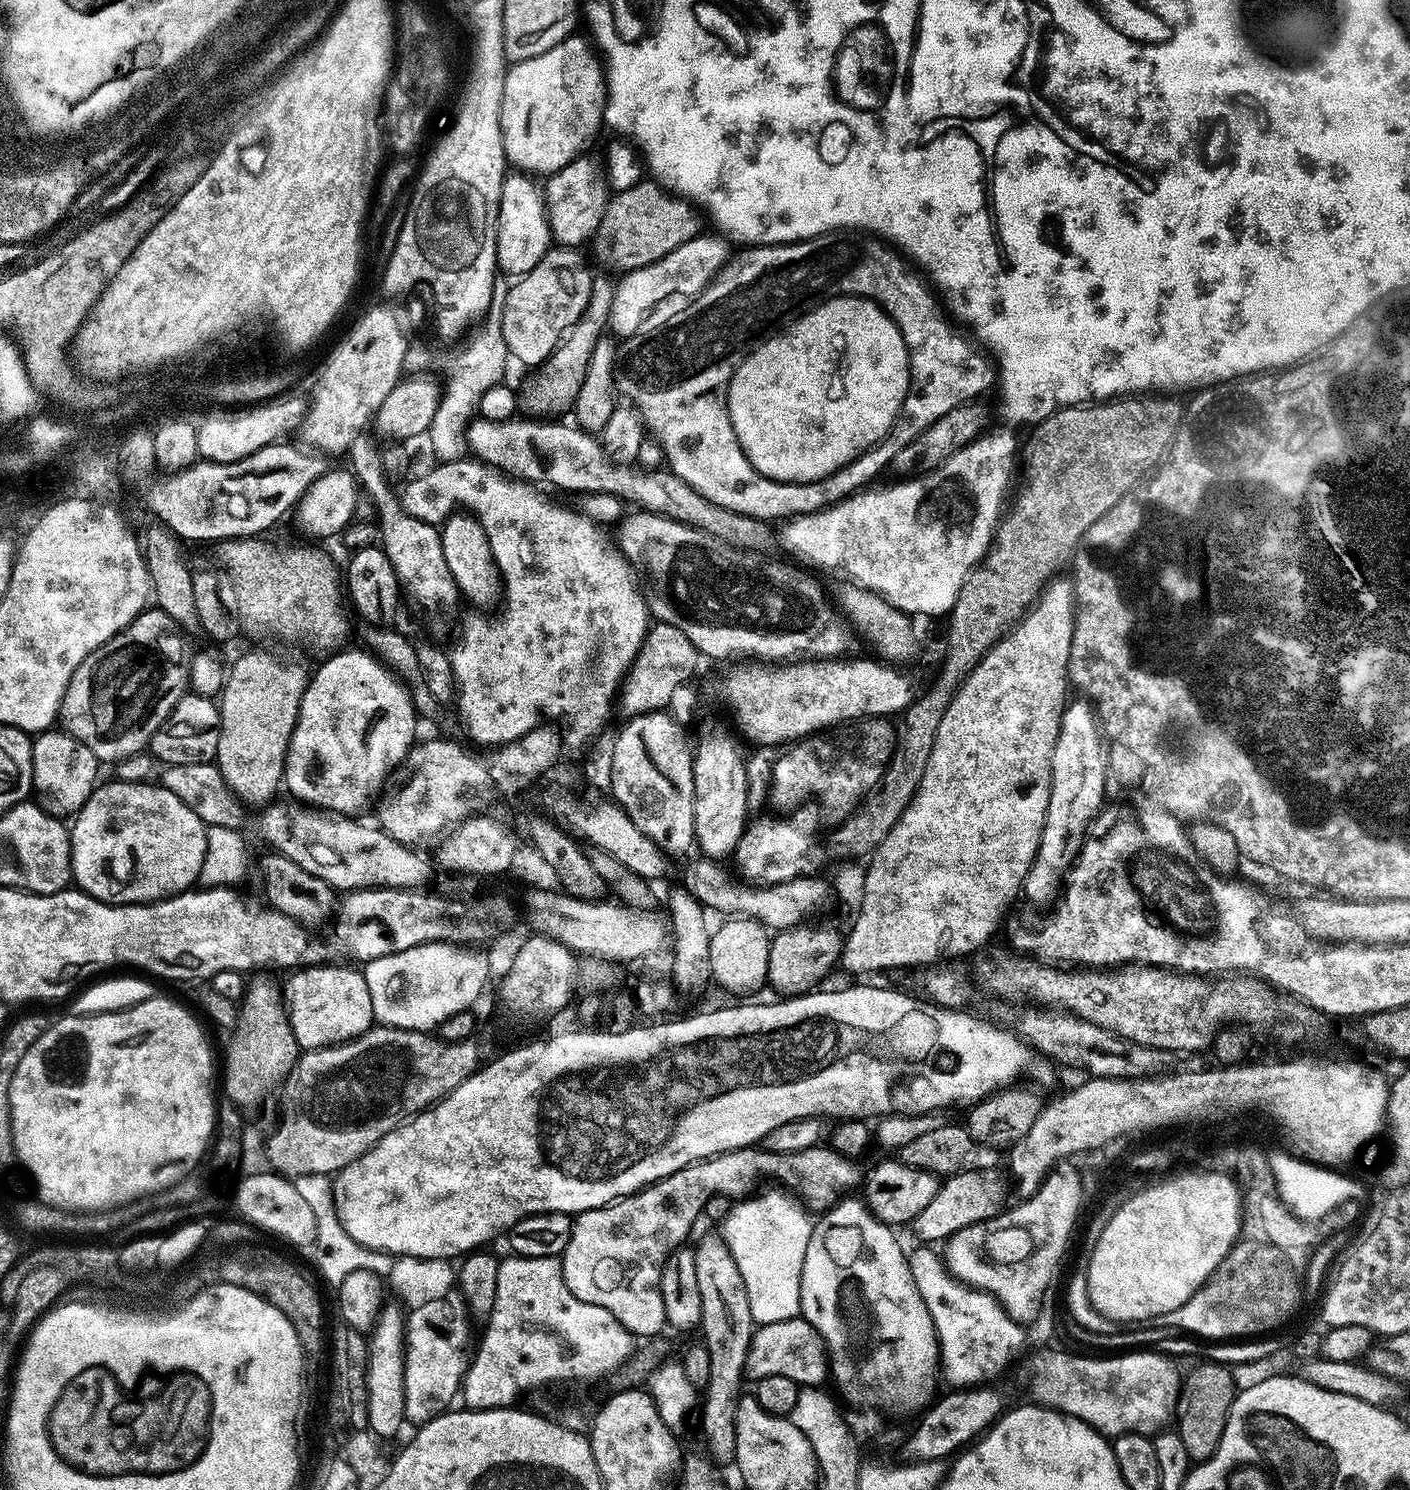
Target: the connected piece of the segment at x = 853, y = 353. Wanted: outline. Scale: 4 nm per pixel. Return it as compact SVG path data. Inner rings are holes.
M835 296L797 315L780 331L764 340L751 355L744 359L732 375L727 392L727 408L739 445L742 446L751 465L759 473L774 481L809 484L812 481L820 481L824 477L832 476L838 469L856 460L888 435L893 423L900 416L901 408L908 396L910 380L908 344L902 338L897 324L885 314L884 309L872 299L866 299L864 296Z

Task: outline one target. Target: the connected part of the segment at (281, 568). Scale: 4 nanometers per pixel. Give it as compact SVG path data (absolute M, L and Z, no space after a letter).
M245 538L242 540L222 540L215 545L216 552L220 555L219 567L225 573L236 579L236 584L240 589L236 592L236 600L240 603L238 607L238 624L241 629L244 628L252 636L277 636L280 640L308 640L308 644L316 652L324 652L320 654L331 654L341 651L349 643L348 640L348 616L344 613L344 604L340 601L340 592L342 596L342 572L336 569L336 564L324 552L318 552L314 548L275 548L272 544L263 544L260 538Z

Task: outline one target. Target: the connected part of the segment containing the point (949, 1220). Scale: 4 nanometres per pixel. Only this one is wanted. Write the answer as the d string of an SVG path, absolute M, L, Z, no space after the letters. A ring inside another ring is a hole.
M988 1168L985 1172L968 1171L961 1170L956 1175L947 1177L941 1183L938 1194L934 1194L932 1201L922 1209L922 1214L912 1220L910 1228L911 1231L916 1231L916 1236L920 1239L917 1241L943 1242L958 1230L991 1219L1004 1206L1002 1204L1008 1196L1008 1190L1003 1178L994 1169Z

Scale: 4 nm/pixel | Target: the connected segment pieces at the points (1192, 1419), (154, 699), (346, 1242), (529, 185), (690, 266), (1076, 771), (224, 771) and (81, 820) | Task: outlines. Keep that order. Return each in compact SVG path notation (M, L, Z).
M1203 1362L1192 1373L1185 1375L1180 1389L1180 1401L1176 1404L1175 1431L1180 1433L1186 1446L1189 1461L1209 1460L1222 1442L1222 1430L1226 1430L1226 1418L1237 1394L1230 1367L1220 1363Z
M155 606L141 612L138 619L130 622L130 626L110 638L110 642L98 646L98 650L87 656L78 670L74 670L60 703L59 727L90 746L101 762L119 762L128 756L143 753L174 706L178 706L180 699L190 691L190 664L194 648L188 645L187 639L189 637L184 629L174 622L174 618L170 618L170 614Z
M310 1174L295 1177L293 1181L298 1194L309 1203L316 1220L316 1262L324 1279L328 1280L334 1288L346 1283L350 1274L360 1269L383 1273L389 1267L390 1258L387 1253L370 1251L360 1243L350 1238L341 1220L337 1216L335 1183L329 1176L322 1174Z
M519 170L504 178L496 227L496 267L503 275L505 272L508 278L519 278L534 270L534 266L542 262L542 258L554 244L548 225L548 211L544 205L544 190L535 182L537 183L531 175Z
M696 235L664 258L633 272L625 272L615 281L614 302L608 323L617 337L639 337L644 334L644 324L652 324L657 330L663 328L670 318L674 318L674 314L686 310L693 298L702 294L704 287L723 270L730 259L729 241L723 235L711 235Z
M1079 699L1065 707L1060 719L1060 733L1052 755L1050 802L1044 829L1034 862L1024 879L1023 895L1028 895L1036 904L1051 905L1061 895L1068 869L1080 853L1088 829L1105 803L1104 783L1110 780L1110 760L1095 707L1087 699Z
M264 648L242 653L227 669L224 691L218 697L220 733L214 763L219 768L222 778L226 778L226 786L234 790L236 797L245 806L253 806L252 804L267 806L279 793L276 791L281 791L286 754L298 718L302 694L306 690L309 679L309 669L304 669L298 661L283 660L278 653L267 652Z
M115 778L111 779L110 782L110 784L102 785L103 783L101 783L99 786L93 787L90 798L80 807L80 811L71 821L72 880L75 887L88 896L92 896L95 900L101 900L107 904L153 904L159 900L176 896L179 892L189 891L200 879L202 858L206 858L206 834L209 825L204 824L202 818L198 818L198 814L194 814L194 810L190 810L190 806L186 806L186 802L182 802L182 798L178 798L178 794L170 794L170 790L166 790L164 785L159 782L134 784Z

